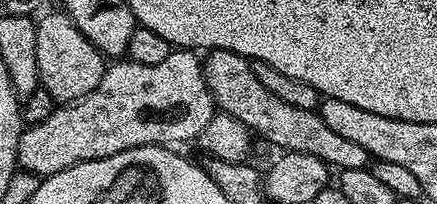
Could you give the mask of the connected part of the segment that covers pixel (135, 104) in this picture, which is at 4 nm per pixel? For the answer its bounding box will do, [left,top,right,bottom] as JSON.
[16,49,214,179]

